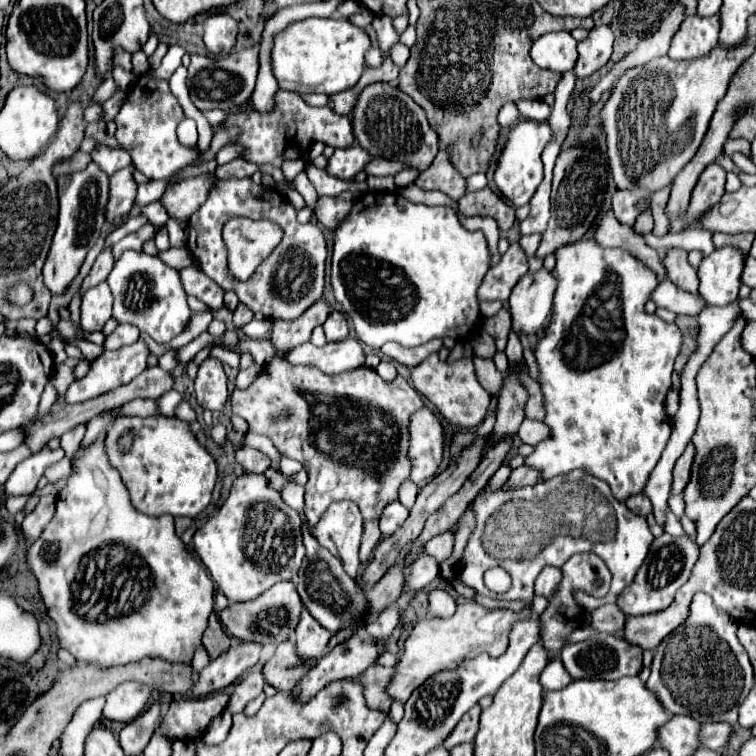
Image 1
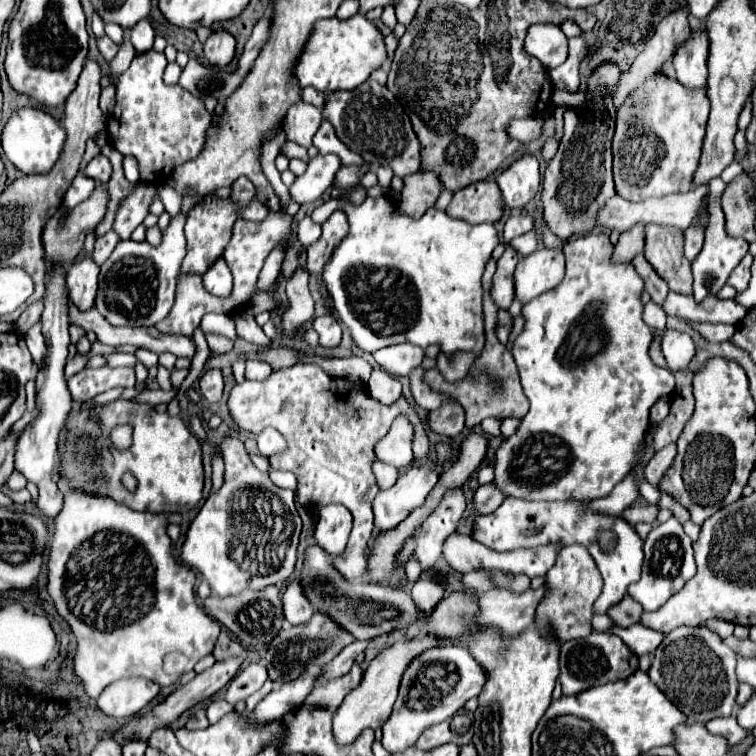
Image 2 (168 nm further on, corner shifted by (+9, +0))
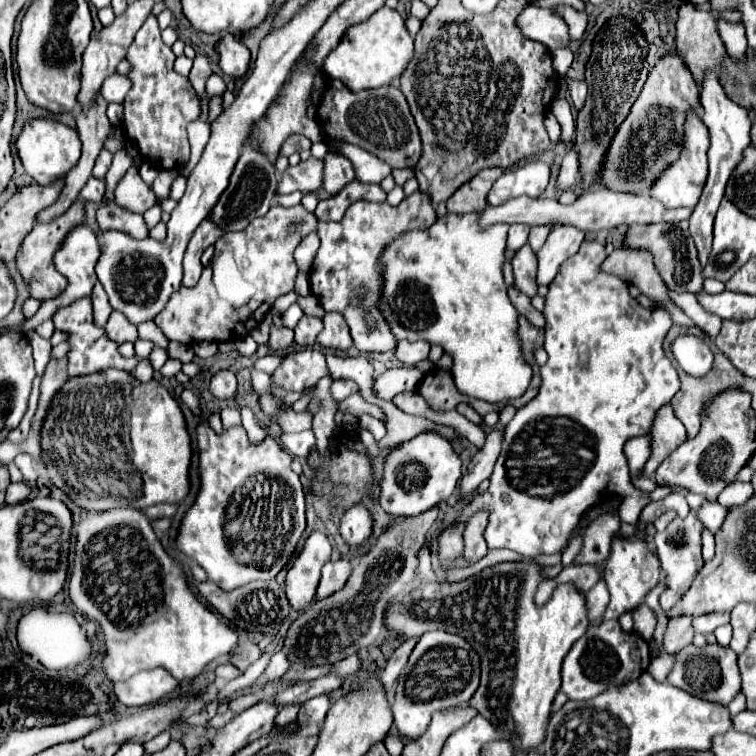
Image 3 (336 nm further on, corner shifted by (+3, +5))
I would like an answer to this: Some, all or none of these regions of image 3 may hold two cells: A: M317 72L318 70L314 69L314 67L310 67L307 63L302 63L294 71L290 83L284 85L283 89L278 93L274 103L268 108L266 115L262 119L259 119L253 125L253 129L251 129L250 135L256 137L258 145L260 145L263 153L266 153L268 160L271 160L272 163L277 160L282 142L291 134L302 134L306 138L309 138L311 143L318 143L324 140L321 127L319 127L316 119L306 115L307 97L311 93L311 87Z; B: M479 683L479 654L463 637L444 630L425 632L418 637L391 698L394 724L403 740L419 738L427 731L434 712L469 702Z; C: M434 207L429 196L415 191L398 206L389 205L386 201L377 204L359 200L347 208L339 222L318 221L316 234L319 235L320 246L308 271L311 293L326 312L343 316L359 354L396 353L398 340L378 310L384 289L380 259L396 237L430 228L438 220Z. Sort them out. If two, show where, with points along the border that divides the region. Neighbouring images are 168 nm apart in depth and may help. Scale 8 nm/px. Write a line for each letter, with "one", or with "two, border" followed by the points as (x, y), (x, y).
A: one
B: one
C: one

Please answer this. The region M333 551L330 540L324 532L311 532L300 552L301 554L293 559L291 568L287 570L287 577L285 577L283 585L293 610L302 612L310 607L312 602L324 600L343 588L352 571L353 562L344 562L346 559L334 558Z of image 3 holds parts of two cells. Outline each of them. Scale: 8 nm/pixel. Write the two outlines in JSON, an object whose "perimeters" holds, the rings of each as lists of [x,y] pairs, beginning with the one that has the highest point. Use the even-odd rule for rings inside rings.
{"perimeters":[[[[322,531],[311,532],[307,542],[287,570],[284,592],[297,612],[302,612],[315,601],[315,592],[321,579],[323,565],[333,557],[333,547]]],[[[336,557],[323,565],[321,579],[315,592],[315,601],[324,600],[324,598],[343,588],[350,576],[353,565],[353,562],[344,562],[345,560]]]]}

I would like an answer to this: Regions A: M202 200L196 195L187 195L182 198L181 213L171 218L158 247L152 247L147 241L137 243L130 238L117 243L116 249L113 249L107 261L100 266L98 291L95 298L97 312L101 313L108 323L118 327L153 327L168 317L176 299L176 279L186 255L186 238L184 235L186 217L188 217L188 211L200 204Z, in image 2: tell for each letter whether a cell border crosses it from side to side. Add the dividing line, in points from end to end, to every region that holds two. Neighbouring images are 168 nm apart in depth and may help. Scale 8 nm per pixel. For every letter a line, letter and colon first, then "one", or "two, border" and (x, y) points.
A: one

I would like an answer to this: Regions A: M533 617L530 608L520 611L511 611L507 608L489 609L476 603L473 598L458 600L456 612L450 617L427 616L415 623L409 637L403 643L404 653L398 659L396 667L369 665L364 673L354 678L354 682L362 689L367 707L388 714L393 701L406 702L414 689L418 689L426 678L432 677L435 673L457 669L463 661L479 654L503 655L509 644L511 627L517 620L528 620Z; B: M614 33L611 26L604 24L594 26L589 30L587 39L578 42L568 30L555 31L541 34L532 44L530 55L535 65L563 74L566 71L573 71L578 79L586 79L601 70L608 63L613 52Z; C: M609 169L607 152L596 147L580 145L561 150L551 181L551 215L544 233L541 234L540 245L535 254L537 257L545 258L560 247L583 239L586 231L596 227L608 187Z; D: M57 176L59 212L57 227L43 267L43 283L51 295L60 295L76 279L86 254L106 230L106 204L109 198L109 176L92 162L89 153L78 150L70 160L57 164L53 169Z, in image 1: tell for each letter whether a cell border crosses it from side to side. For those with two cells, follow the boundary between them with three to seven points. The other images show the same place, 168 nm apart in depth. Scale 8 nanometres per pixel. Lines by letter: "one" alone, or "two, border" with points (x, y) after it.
A: two, border (393, 668), (393, 674), (386, 682), (384, 688), (386, 695), (392, 701)
B: two, border (579, 42), (576, 46), (577, 58), (572, 65), (573, 70)
C: one
D: two, border (91, 161), (81, 171), (57, 176)

